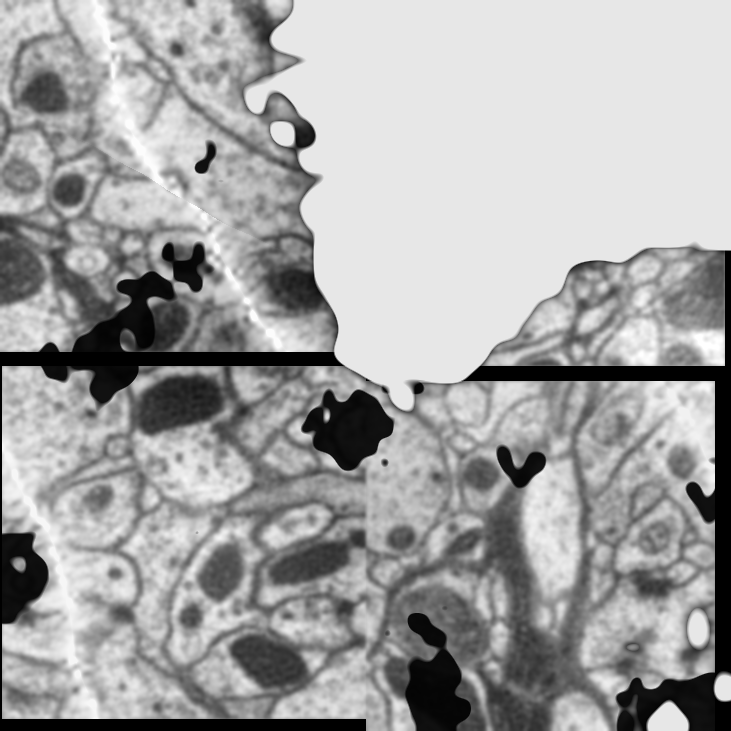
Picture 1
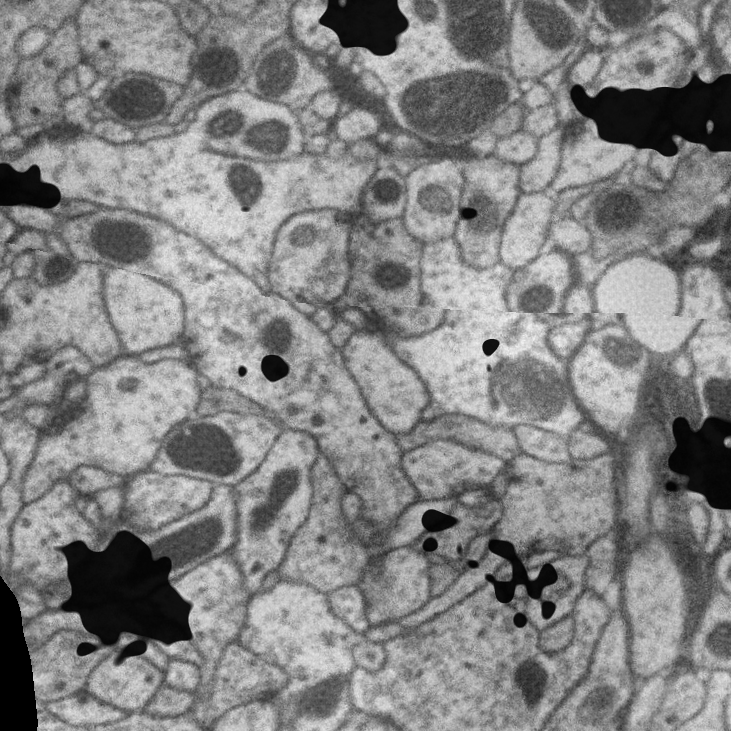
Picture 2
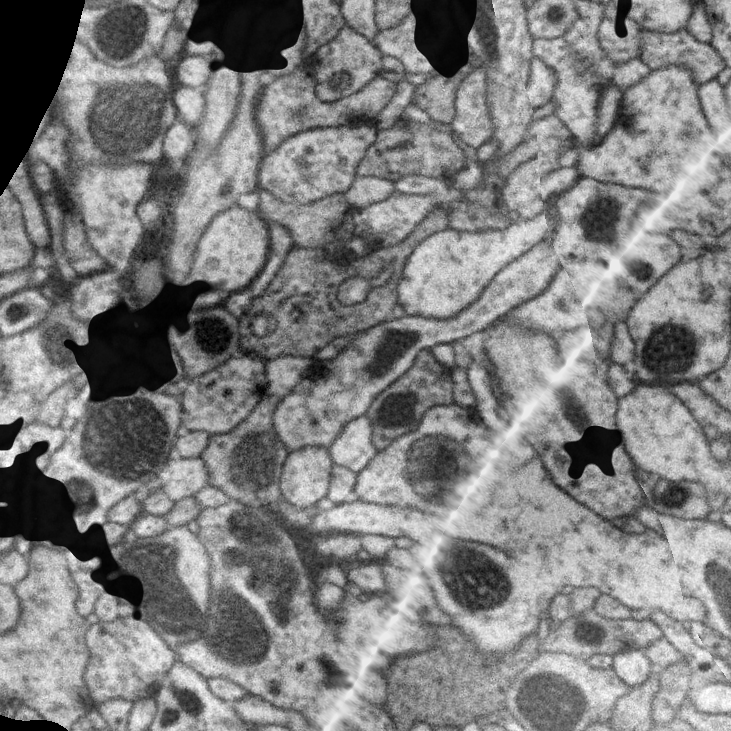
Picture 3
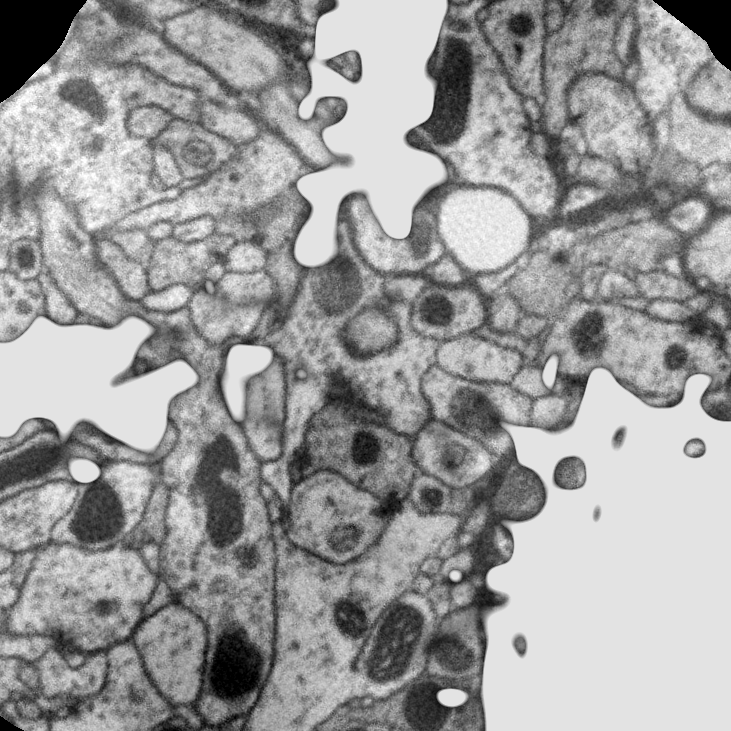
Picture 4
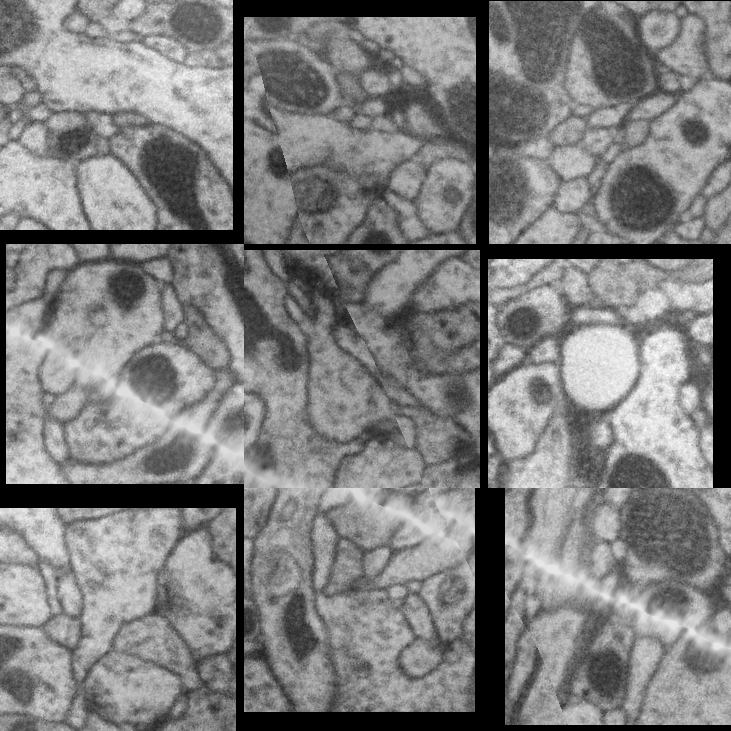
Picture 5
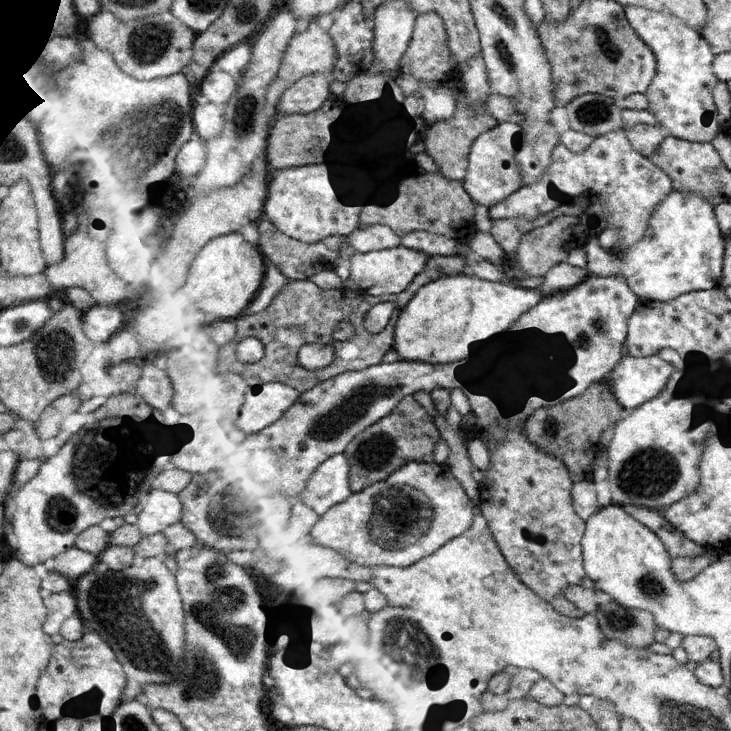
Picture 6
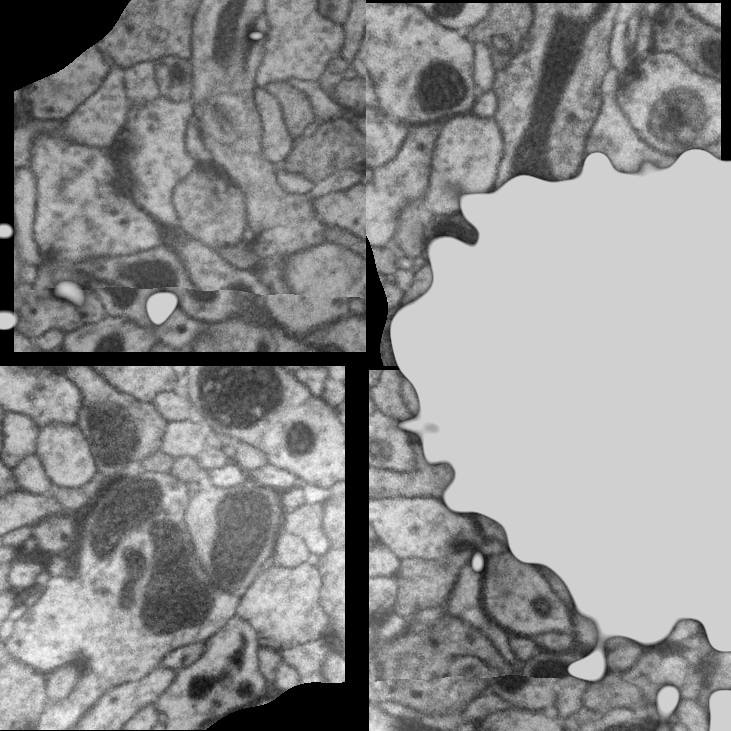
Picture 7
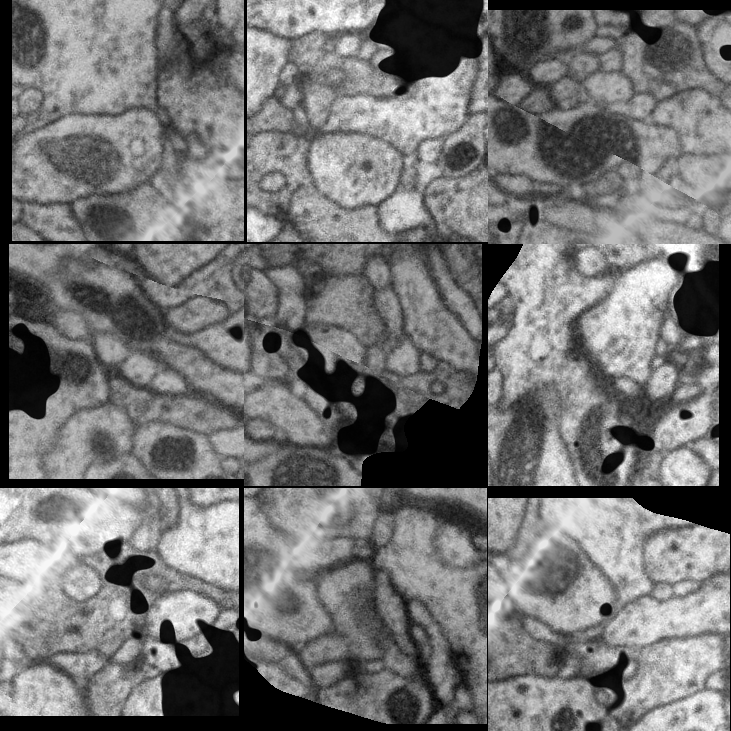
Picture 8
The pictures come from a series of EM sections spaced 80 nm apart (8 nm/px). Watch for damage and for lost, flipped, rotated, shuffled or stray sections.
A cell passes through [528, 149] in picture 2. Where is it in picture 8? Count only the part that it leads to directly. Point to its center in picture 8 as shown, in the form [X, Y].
[614, 88]

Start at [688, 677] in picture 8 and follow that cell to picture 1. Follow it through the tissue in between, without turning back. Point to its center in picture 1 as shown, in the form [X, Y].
[311, 620]

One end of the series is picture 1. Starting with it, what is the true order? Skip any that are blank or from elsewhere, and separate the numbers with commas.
1, 2, 4, 5, 7, 3, 6, 8

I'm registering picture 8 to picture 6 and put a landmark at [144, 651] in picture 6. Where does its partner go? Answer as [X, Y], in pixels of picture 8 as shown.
[511, 455]

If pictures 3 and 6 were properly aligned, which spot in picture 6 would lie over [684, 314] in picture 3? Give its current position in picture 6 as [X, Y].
[662, 439]

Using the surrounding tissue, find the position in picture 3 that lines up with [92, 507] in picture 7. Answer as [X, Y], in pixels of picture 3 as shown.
[291, 526]

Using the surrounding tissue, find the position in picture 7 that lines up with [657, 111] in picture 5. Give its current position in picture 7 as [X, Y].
[273, 470]

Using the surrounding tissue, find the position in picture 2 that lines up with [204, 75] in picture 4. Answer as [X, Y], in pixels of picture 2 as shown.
[621, 621]

